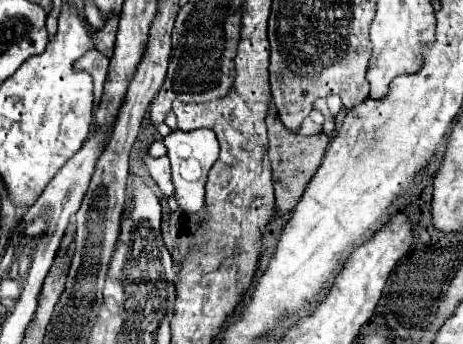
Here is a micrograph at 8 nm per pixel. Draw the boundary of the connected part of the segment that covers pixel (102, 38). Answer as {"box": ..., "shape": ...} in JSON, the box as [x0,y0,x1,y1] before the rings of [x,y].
{"box":[94,17,118,57],"shape":[[[110,17],[102,29],[94,29],[94,45],[98,45],[98,51],[104,53],[106,57],[112,57],[114,51],[116,25],[118,25],[118,17]]]}

